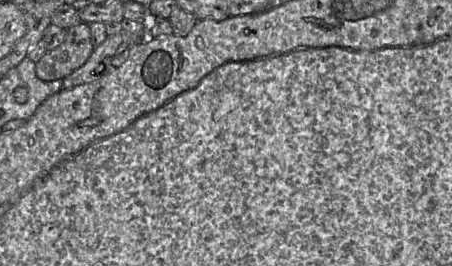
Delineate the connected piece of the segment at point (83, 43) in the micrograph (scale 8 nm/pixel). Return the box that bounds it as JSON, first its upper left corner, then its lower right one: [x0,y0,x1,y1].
[36,22,93,81]

